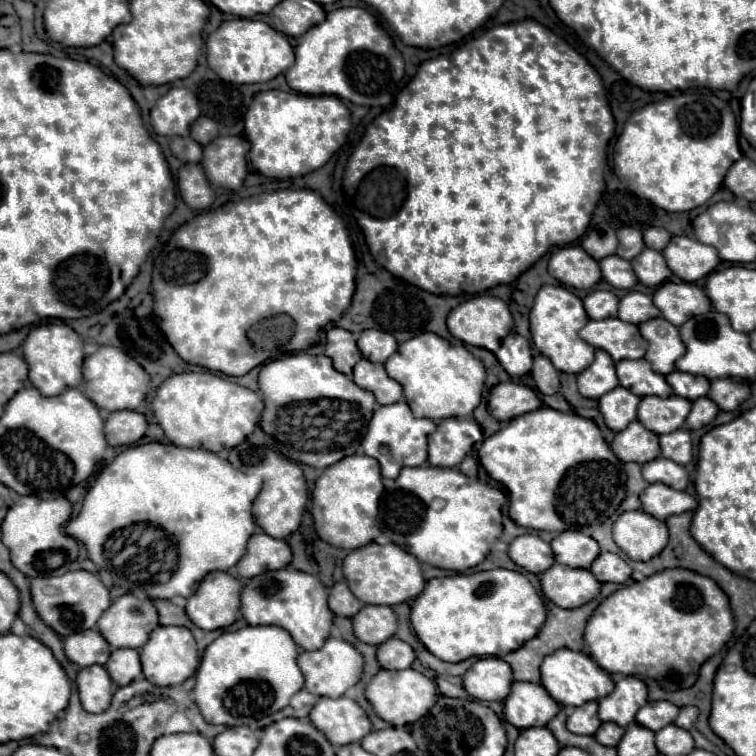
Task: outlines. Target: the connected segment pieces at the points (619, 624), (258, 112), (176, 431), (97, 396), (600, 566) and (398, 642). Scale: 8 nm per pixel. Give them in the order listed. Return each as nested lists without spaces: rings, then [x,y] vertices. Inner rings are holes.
[[[664,569],[646,577],[644,581],[624,585],[618,591],[614,591],[608,599],[604,599],[600,607],[594,611],[594,615],[588,619],[584,639],[590,647],[592,659],[604,671],[664,679],[670,673],[696,673],[706,659],[716,655],[728,643],[732,631],[734,617],[730,611],[730,601],[712,579],[688,569]]]
[[[262,91],[254,97],[244,116],[244,135],[252,149],[249,160],[255,171],[274,177],[298,177],[320,169],[346,141],[350,111],[333,95],[312,97],[284,91]]]
[[[178,373],[170,375],[152,401],[154,415],[166,437],[178,447],[202,447],[208,451],[222,451],[240,445],[258,425],[264,403],[258,393],[238,383],[226,381],[214,373]]]
[[[100,347],[96,353],[84,359],[84,393],[100,409],[120,411],[120,409],[138,409],[148,393],[150,377],[142,365],[120,351],[118,347]]]
[[[600,553],[592,563],[590,571],[596,575],[600,583],[628,583],[630,581],[630,565],[616,553]]]
[[[392,637],[378,647],[378,663],[384,669],[408,669],[414,659],[414,649],[398,637]]]

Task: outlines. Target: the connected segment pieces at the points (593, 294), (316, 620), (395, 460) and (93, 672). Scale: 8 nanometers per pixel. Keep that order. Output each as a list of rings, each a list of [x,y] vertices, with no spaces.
[[[594,289],[594,291],[588,291],[588,295],[584,297],[584,307],[586,307],[590,319],[616,317],[618,297],[606,289]]]
[[[292,567],[266,571],[254,579],[248,579],[242,589],[240,611],[250,625],[284,627],[306,651],[316,651],[316,647],[324,645],[334,619],[332,611],[328,609],[328,589],[322,585],[322,581],[316,575],[308,575]]]
[[[398,401],[392,405],[378,407],[370,419],[368,433],[364,437],[362,449],[368,457],[374,457],[380,463],[382,477],[396,479],[404,467],[420,467],[428,461],[428,433],[436,431],[436,423],[430,419],[416,419],[406,401]]]
[[[102,665],[80,669],[76,685],[78,685],[82,707],[88,713],[102,713],[110,707],[114,695],[114,683]]]

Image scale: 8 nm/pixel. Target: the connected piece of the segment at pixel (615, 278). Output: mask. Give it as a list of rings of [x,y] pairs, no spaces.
[[[610,255],[598,261],[604,279],[616,289],[632,289],[636,285],[636,275],[632,271],[630,261],[620,259],[618,255]]]

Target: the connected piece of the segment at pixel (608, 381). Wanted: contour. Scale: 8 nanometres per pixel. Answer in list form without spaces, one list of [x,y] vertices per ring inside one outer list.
[[[596,349],[596,359],[590,367],[586,367],[582,373],[578,373],[578,391],[586,399],[600,399],[604,393],[612,391],[618,385],[616,369],[612,357]]]

